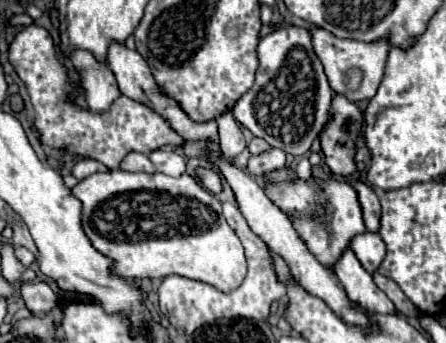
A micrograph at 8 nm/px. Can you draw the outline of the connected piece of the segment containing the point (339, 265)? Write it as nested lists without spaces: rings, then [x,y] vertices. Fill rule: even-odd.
[[[346,248],[334,262],[334,272],[352,300],[378,314],[394,314],[394,304],[374,284],[372,276],[364,270],[360,260],[356,260],[356,254],[350,248]]]

